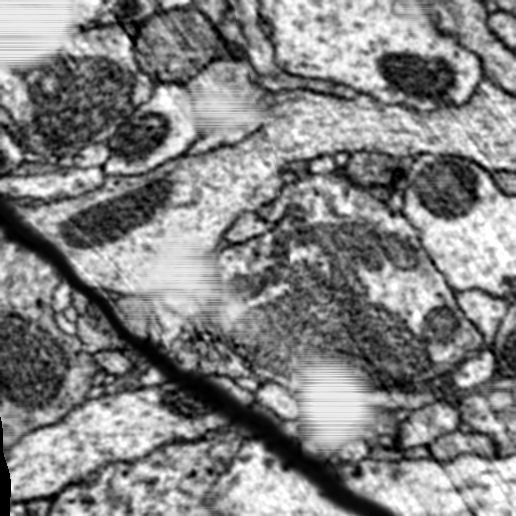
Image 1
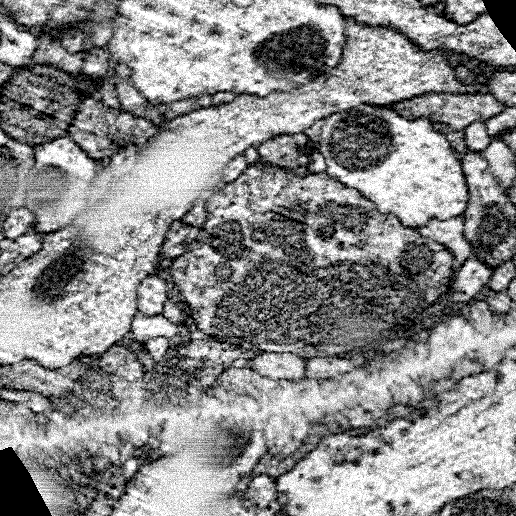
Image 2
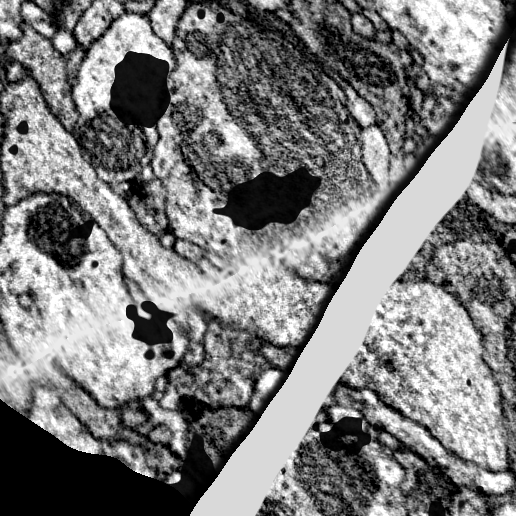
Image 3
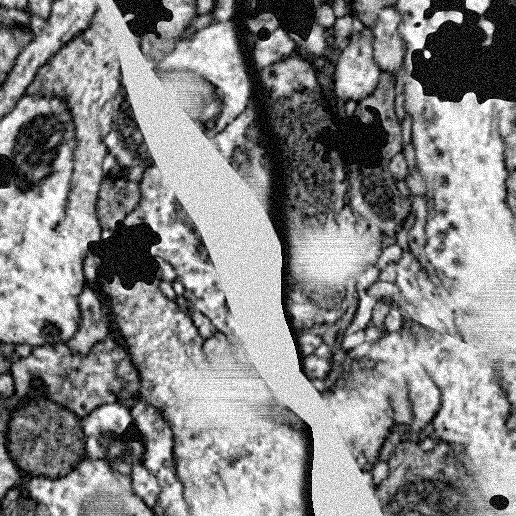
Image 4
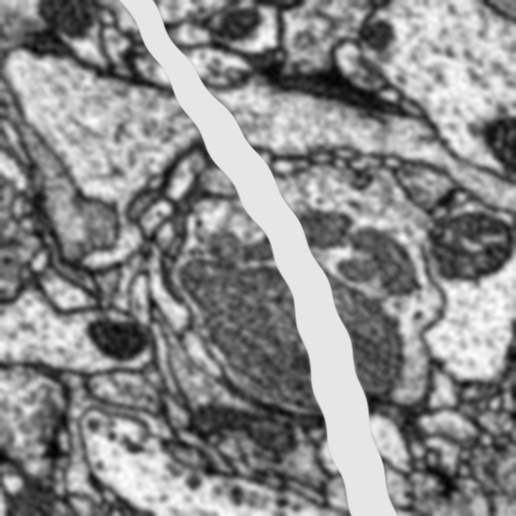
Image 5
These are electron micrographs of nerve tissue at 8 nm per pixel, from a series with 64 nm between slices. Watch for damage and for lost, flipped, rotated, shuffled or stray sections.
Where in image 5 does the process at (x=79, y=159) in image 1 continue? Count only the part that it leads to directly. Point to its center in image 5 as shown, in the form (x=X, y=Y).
(x=187, y=34)

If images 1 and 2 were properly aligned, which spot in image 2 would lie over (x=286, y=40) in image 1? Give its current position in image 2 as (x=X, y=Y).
(x=148, y=75)

